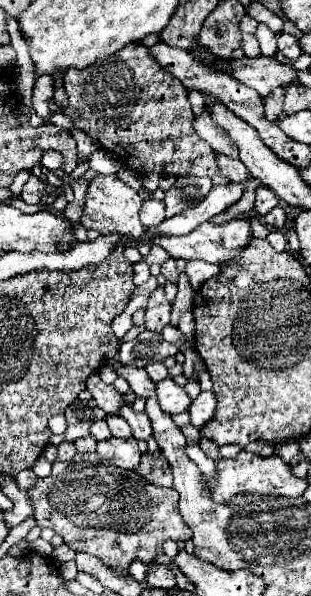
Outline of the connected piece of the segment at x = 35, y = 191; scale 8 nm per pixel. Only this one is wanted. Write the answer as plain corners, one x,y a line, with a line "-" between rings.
35,175
29,177
29,181
25,183
25,187
23,187
23,191
21,191
21,199
23,199
25,203
29,203
29,205
39,205
41,199
43,199
43,197
49,197
49,195
53,195
53,187
51,187
49,183
41,181
41,179
35,177

